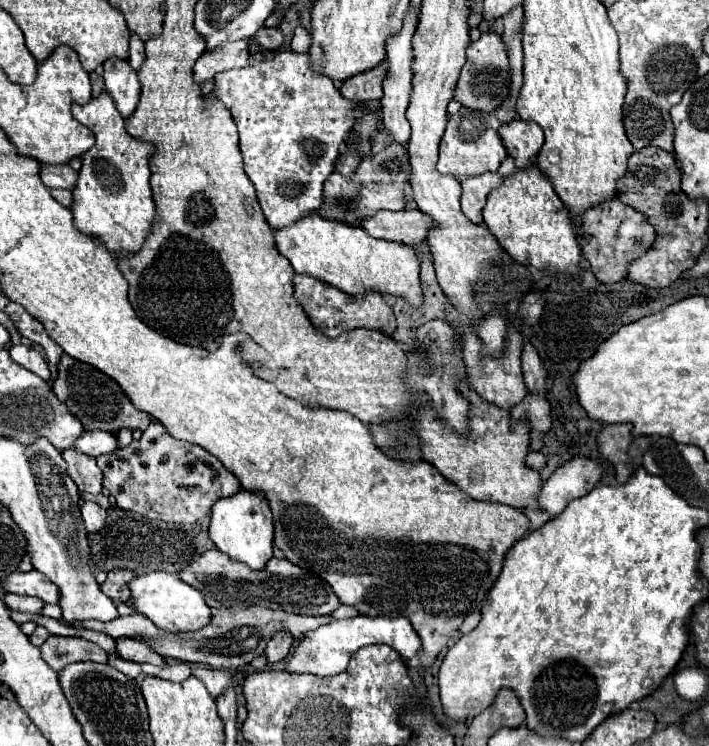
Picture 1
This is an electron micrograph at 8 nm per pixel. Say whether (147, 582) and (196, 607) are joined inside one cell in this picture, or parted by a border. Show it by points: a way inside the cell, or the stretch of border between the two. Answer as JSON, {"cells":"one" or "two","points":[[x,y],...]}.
{"cells":"one","points":[[174,589]]}

